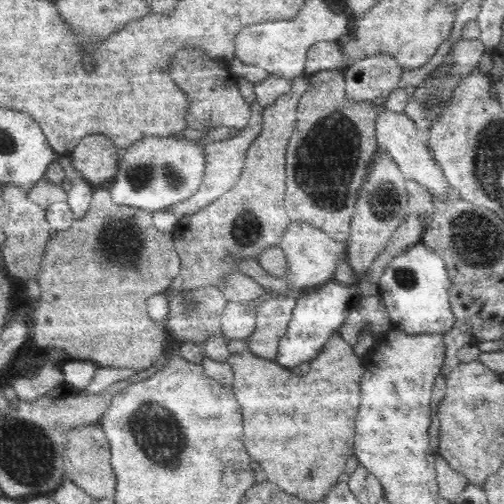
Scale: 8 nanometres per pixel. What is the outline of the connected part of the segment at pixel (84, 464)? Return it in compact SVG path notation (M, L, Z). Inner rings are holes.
M101 423L76 427L67 434L64 450L64 476L94 498L115 498L116 475L111 465L110 443Z

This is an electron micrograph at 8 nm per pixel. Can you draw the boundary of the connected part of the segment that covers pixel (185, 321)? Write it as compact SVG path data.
M210 285L189 291L174 291L172 286L165 290L169 313L164 322L167 332L183 341L203 344L209 336L221 334L221 318L229 301L222 292L222 288Z

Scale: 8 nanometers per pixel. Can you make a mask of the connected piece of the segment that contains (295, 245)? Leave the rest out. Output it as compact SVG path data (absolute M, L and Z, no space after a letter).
M290 222L278 244L287 258L287 273L283 279L289 284L289 288L295 290L311 288L330 280L338 261L346 259L347 254L347 242L336 241L328 237L322 229L306 222Z

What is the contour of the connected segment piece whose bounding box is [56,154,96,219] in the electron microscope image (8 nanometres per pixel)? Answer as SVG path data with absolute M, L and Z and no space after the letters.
M68 154L61 155L56 162L65 171L65 178L71 181L71 189L67 192L68 198L66 201L72 209L74 218L82 218L90 208L92 193L96 187L82 179L82 175L74 169Z

